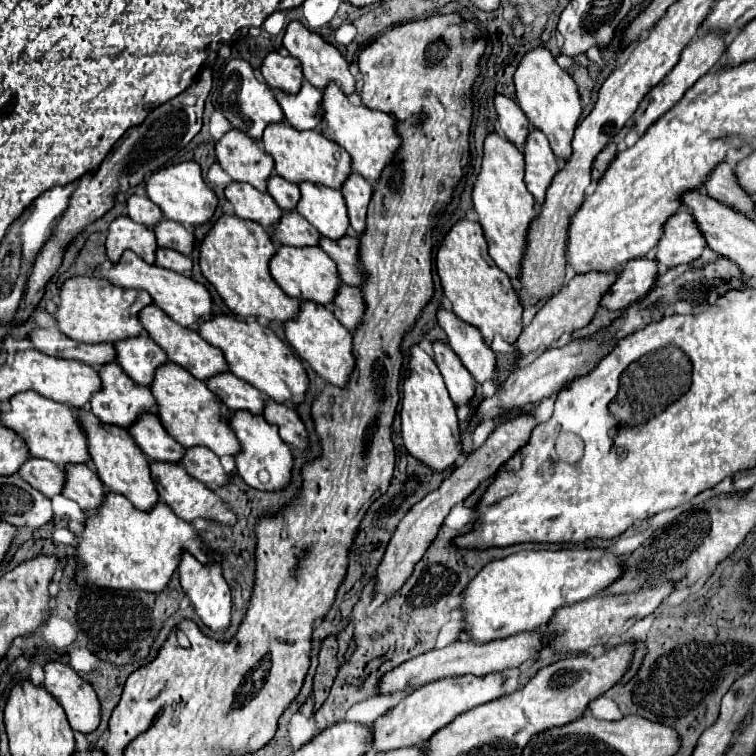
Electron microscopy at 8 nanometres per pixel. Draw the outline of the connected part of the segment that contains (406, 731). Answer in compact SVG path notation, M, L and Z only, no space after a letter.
M491 673L487 677L475 677L475 675L445 677L419 687L415 693L405 697L397 707L393 707L391 713L375 721L373 749L399 749L403 745L419 745L427 741L439 729L447 727L457 715L505 695L503 683L505 677L501 673Z

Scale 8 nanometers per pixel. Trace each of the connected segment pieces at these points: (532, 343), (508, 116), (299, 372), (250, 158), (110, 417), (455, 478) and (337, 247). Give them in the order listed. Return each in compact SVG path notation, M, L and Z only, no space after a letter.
M589 271L589 273L581 273L575 275L567 285L561 287L561 291L557 295L553 295L535 315L535 319L531 321L531 325L527 329L523 329L523 333L519 335L515 347L519 351L519 355L529 355L535 353L537 349L549 347L553 341L557 341L563 333L571 333L577 331L585 325L589 325L589 321L593 319L595 311L601 305L601 297L611 289L611 285L617 279L617 271L609 271L609 273L601 273L601 271Z
M505 95L495 97L495 107L499 113L499 133L507 141L511 141L519 151L523 151L525 139L529 135L529 121L525 113L519 109L519 105L513 99Z
M215 315L211 321L199 323L197 331L207 343L219 347L225 353L227 363L231 365L231 373L263 391L267 399L287 405L303 403L309 389L307 371L293 349L283 343L269 327L261 325L259 321L237 321L227 315Z
M231 129L215 145L217 161L223 171L239 183L249 183L259 191L267 191L267 179L273 175L275 161L267 155L261 145L247 135Z
M111 363L111 365L103 365L101 371L101 381L103 381L103 389L99 393L95 393L95 397L91 399L91 411L95 417L99 417L103 423L107 425L117 425L123 429L129 429L143 413L151 413L157 415L157 403L155 397L151 393L149 387L137 385L123 369L119 363Z
M521 415L517 419L513 419L511 423L503 423L499 425L491 435L489 439L477 449L473 451L463 465L459 465L443 483L437 491L425 495L419 503L415 503L409 513L401 519L397 531L393 533L391 541L389 541L389 547L385 551L385 557L377 569L377 593L387 593L387 595L393 595L395 591L399 591L403 587L403 583L407 581L407 577L413 573L413 567L415 563L425 555L427 547L431 545L431 541L437 537L437 531L443 523L443 519L449 515L449 511L453 509L455 503L459 501L465 501L469 493L473 493L483 481L487 481L491 475L497 473L497 469L509 459L513 457L519 447L529 439L531 435L531 429L535 427L535 419L533 415Z
M323 237L321 249L337 263L341 281L351 287L361 287L365 283L363 269L359 263L359 239L357 237L343 237L339 241L327 241Z

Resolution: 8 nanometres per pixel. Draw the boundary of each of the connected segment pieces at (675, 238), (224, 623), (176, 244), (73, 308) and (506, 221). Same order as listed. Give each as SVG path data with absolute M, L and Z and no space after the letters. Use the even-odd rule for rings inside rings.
M679 209L665 227L665 235L657 245L657 261L663 267L693 263L701 257L707 241L695 223L691 209Z
M183 553L181 565L179 565L179 577L181 577L183 591L191 599L191 605L195 607L195 613L199 615L203 625L209 627L211 631L225 631L231 625L231 591L223 579L221 567L201 565L191 553Z
M163 219L155 229L157 235L157 243L159 247L167 247L167 249L175 249L183 255L191 255L193 253L193 243L195 243L195 235L185 229L183 225L171 221L171 219Z
M73 277L63 283L59 293L61 303L55 311L59 329L81 343L117 343L127 337L139 337L145 333L139 323L139 313L147 305L153 305L153 299L147 291L117 287L107 279L97 277Z
M499 133L487 135L483 167L473 189L473 205L489 243L489 255L497 263L497 267L511 277L511 281L517 281L519 277L521 259L527 249L527 231L531 221L537 217L535 199L527 191L523 177L525 177L523 153L517 153L511 147L511 143L499 137Z

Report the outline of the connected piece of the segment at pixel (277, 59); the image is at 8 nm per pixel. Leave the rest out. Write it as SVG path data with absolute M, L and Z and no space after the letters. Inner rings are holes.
M269 53L261 65L261 73L273 91L283 91L289 95L299 93L303 85L303 71L297 59L283 57L281 53Z

